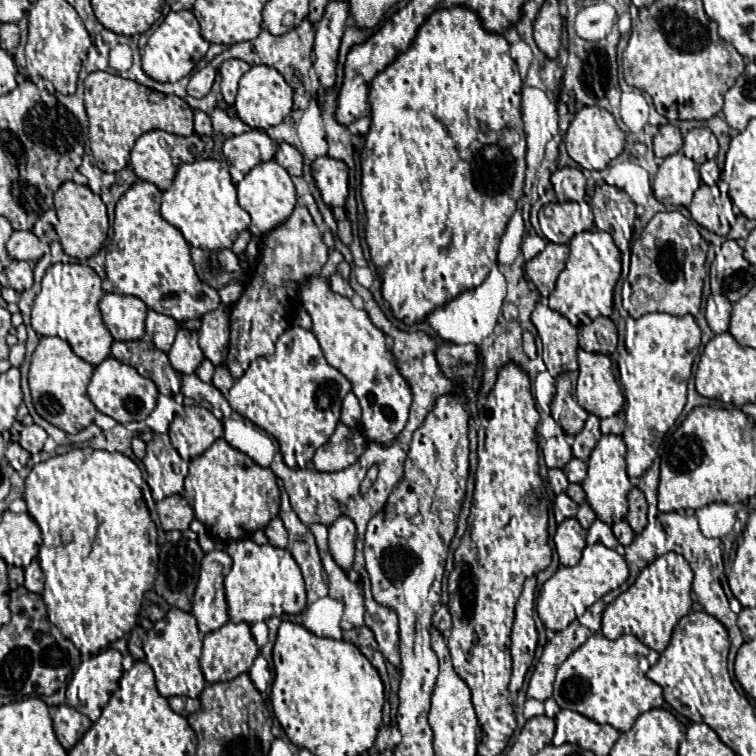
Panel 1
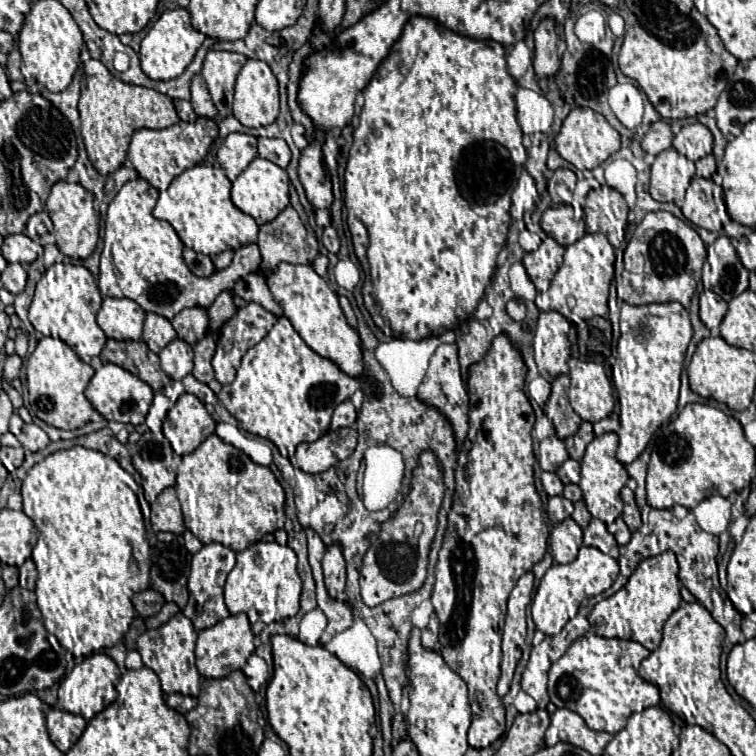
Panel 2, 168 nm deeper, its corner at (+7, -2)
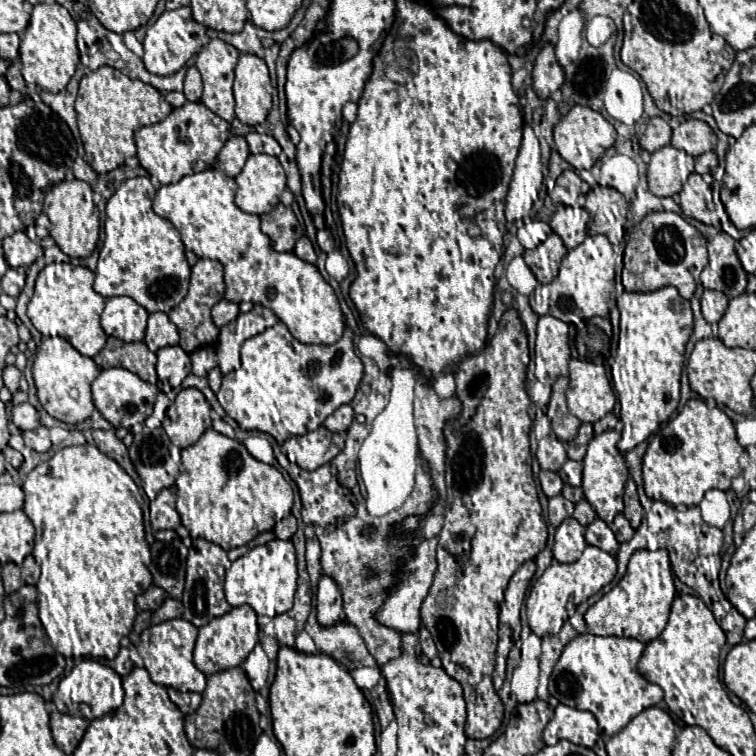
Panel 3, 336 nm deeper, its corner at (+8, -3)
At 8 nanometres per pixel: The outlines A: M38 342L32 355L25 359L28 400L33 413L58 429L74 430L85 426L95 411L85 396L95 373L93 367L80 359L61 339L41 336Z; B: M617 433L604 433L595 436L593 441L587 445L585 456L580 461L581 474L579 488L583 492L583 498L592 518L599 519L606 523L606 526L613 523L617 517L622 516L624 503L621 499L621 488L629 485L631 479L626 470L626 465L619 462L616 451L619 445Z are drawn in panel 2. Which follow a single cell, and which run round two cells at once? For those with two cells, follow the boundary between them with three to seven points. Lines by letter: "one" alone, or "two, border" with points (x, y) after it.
A: one
B: one

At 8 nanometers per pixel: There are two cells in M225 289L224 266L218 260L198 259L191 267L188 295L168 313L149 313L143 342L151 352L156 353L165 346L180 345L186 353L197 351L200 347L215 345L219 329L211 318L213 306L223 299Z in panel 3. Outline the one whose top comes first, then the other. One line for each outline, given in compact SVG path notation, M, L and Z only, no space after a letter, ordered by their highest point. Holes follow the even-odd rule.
M198 259L191 267L188 295L167 313L170 321L179 332L179 345L186 353L197 351L200 347L215 345L219 337L219 329L211 318L213 306L223 299L225 289L224 266L218 260Z
M149 313L143 342L154 353L165 346L179 345L178 329L167 313Z

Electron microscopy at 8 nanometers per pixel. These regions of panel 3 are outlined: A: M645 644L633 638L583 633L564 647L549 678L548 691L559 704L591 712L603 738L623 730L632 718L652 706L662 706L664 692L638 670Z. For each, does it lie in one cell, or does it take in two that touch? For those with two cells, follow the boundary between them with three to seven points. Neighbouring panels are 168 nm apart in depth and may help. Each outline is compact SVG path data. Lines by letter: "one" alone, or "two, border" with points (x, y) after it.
A: one

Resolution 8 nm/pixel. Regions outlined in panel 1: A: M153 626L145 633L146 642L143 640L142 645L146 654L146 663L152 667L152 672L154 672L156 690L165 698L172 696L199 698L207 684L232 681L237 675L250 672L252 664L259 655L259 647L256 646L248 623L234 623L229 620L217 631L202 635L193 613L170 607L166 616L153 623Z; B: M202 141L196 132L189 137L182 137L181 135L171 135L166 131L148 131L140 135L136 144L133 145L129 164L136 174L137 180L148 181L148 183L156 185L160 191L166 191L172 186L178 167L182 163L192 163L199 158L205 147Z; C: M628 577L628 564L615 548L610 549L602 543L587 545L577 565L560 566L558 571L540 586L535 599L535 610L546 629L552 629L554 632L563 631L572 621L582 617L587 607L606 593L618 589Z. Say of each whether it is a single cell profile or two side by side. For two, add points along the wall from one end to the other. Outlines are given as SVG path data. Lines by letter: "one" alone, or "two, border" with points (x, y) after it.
A: two, border (203, 635), (198, 663), (203, 678), (207, 683)
B: one
C: one

